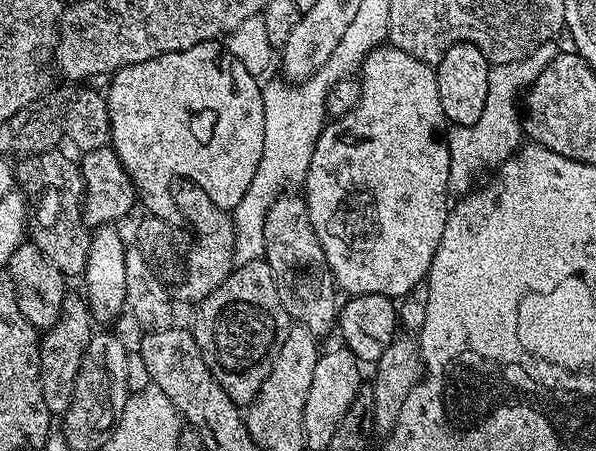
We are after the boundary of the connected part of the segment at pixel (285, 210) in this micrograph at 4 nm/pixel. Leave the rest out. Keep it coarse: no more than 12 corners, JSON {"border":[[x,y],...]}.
{"border":[[301,195],[275,200],[264,259],[295,323],[338,324],[338,285]]}

